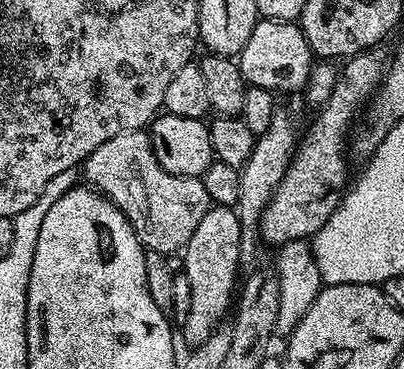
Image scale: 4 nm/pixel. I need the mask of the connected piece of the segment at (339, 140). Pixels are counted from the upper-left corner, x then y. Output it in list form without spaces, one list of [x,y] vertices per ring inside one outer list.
[[[380,49],[364,51],[361,55],[351,56],[343,64],[342,74],[337,78],[330,97],[319,108],[320,116],[309,125],[305,135],[303,132],[278,189],[260,214],[260,238],[265,244],[279,245],[299,239],[311,240],[318,229],[322,229],[322,225],[330,221],[350,183],[348,159],[344,156],[344,138],[347,137],[356,114],[367,101],[369,104],[384,77],[386,55],[384,59],[382,52]]]

